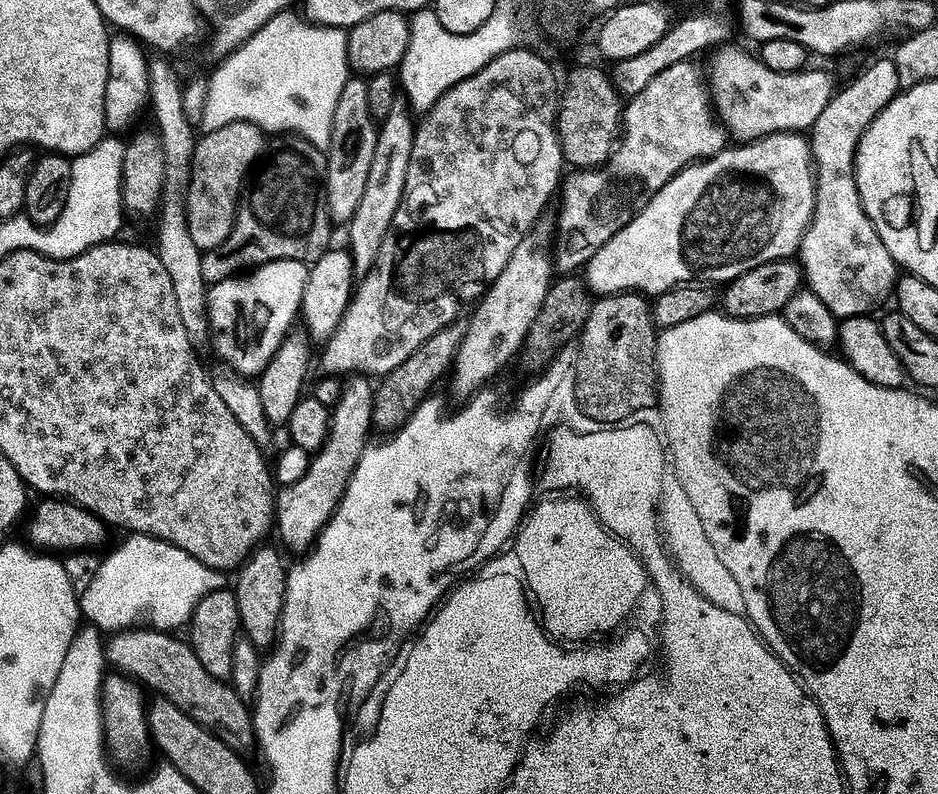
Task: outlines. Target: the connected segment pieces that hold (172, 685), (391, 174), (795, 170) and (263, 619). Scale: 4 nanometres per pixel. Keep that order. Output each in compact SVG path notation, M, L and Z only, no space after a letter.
M155 630L138 631L121 631L107 641L107 663L114 664L122 671L119 673L125 674L133 681L142 680L145 689L153 688L156 694L181 708L187 716L197 720L209 732L216 733L234 751L243 753L244 748L253 747L253 713L232 684L208 673L206 666L198 662L198 654L194 654L191 643L184 641L183 644L178 638L179 635Z
M398 102L392 107L392 113L378 128L380 137L374 162L370 166L370 182L366 182L366 194L362 197L362 206L358 206L358 214L350 225L352 231L350 255L354 263L355 275L360 278L370 275L375 269L376 259L382 250L382 242L394 222L394 214L398 214L398 206L404 197L406 174L410 170L410 158L414 150L417 129L414 120L412 124L411 114L413 115L407 103Z
M779 132L773 136L767 136L764 140L745 143L743 146L728 146L723 152L718 153L709 160L702 160L689 165L682 170L657 196L649 201L648 205L606 246L602 246L598 254L594 254L593 260L587 264L586 283L589 291L597 297L613 296L614 294L640 293L648 298L657 298L676 288L683 288L685 285L695 285L699 282L704 286L727 286L732 281L746 274L748 271L757 270L767 263L774 263L780 260L791 261L800 251L804 235L816 214L816 194L817 194L817 169L813 165L812 146L809 137L804 134L794 132Z
M261 546L249 556L245 564L235 573L234 591L238 602L240 627L243 635L256 649L271 649L277 643L280 634L280 620L284 616L284 603L288 589L289 565L284 565L280 557L281 549Z

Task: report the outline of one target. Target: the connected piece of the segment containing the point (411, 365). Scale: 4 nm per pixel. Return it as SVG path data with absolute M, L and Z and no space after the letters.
M461 318L430 338L406 362L385 377L375 389L373 425L379 429L397 431L408 423L412 414L429 397L432 386L442 377L444 379L455 365L455 358L468 333L468 320Z

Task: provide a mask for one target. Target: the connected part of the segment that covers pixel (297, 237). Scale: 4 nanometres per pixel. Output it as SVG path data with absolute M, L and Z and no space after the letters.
M280 134L275 137L276 141L271 141L270 147L267 149L266 155L263 157L262 163L259 165L258 171L255 173L254 179L251 181L250 187L243 193L240 207L236 213L236 226L233 228L230 238L224 243L223 248L214 252L203 253L202 260L202 276L208 286L213 284L220 284L224 280L230 280L239 277L241 274L247 273L249 270L257 268L265 268L268 264L274 262L282 262L283 260L293 260L294 262L302 262L309 266L320 260L328 251L332 240L332 231L334 225L332 219L328 216L328 199L326 198L326 166L328 165L327 155L321 149L315 148L309 140L303 140L301 136L294 136L291 134Z

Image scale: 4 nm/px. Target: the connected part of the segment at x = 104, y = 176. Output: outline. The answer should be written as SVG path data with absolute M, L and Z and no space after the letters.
M105 138L94 150L85 156L75 157L72 169L74 182L70 186L70 198L62 218L55 227L68 228L69 257L80 256L97 244L106 244L117 239L120 227L124 224L124 144L116 138Z

